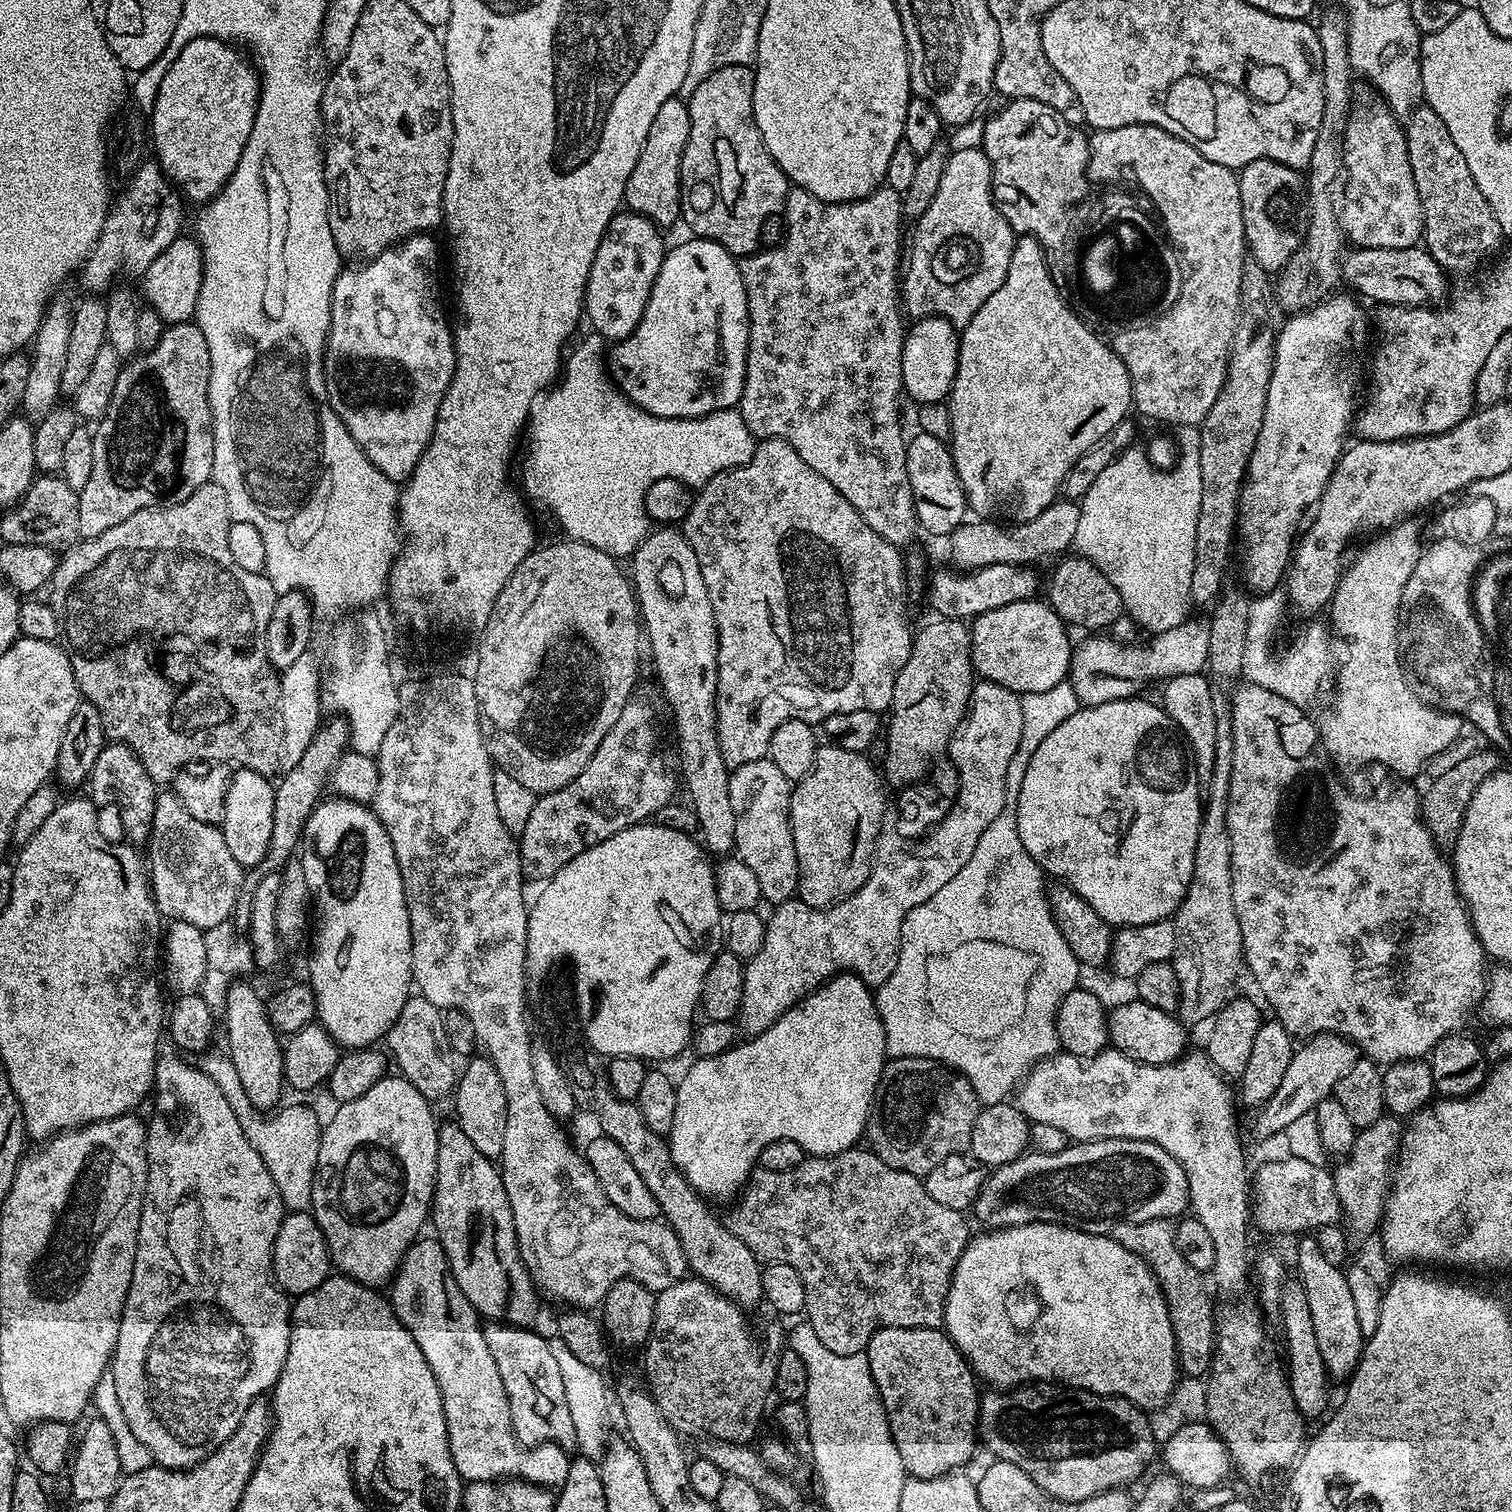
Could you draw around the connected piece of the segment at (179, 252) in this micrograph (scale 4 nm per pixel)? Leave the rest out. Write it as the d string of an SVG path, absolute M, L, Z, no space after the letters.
M191 235L177 236L154 262L145 270L142 277L144 296L147 303L157 312L165 325L189 323L196 315L198 294L204 277L204 251L200 249L200 241Z

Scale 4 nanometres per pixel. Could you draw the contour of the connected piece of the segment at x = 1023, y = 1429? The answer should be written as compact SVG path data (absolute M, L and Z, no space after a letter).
M1017 1386L1011 1390L988 1390L978 1401L978 1440L993 1452L997 1460L1012 1462L1024 1470L1054 1501L1080 1502L1100 1492L1129 1485L1128 1476L1136 1481L1153 1463L1148 1452L1157 1453L1158 1442L1144 1417L1143 1407L1131 1404L1120 1396L1099 1396L1061 1387L1049 1390L1044 1386Z

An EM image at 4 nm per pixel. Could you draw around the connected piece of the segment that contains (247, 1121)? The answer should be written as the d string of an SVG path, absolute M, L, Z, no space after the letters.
M212 1046L199 1057L199 1060L200 1071L206 1074L206 1078L210 1078L210 1082L218 1086L218 1090L222 1090L222 1098L230 1102L230 1110L234 1110L238 1126L242 1126L242 1134L246 1134L250 1146L258 1150L266 1170L270 1170L270 1178L274 1178L274 1186L278 1186L278 1194L285 1209L288 1212L309 1211L312 1206L312 1187L316 1177L322 1131L322 1120L316 1117L315 1110L307 1108L304 1104L285 1103L279 1110L265 1114L254 1106L254 1102L250 1102L250 1097L246 1095L246 1089L242 1087L242 1081L238 1078L238 1070L228 1057L227 1051L220 1049L219 1052Z

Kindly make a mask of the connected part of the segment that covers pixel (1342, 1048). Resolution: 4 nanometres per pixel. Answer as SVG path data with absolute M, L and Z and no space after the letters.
M1334 1032L1317 1034L1307 1041L1305 1048L1297 1047L1290 1058L1290 1066L1286 1066L1286 1074L1282 1078L1282 1086L1259 1105L1256 1117L1252 1120L1253 1137L1261 1138L1283 1133L1290 1122L1302 1118L1302 1114L1315 1112L1322 1098L1333 1095L1336 1083L1354 1066L1358 1059L1358 1049L1351 1040L1337 1036Z

